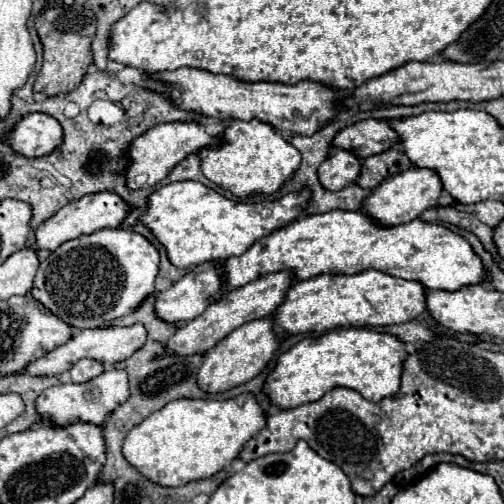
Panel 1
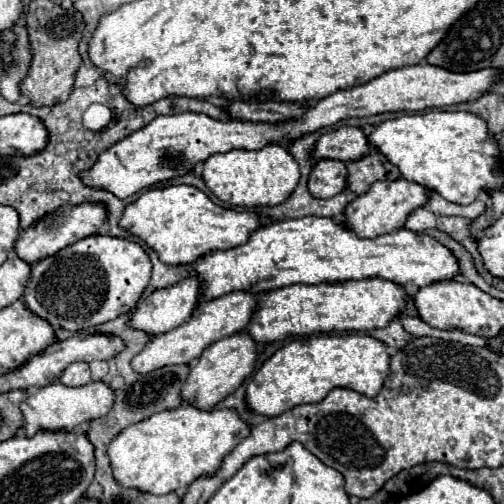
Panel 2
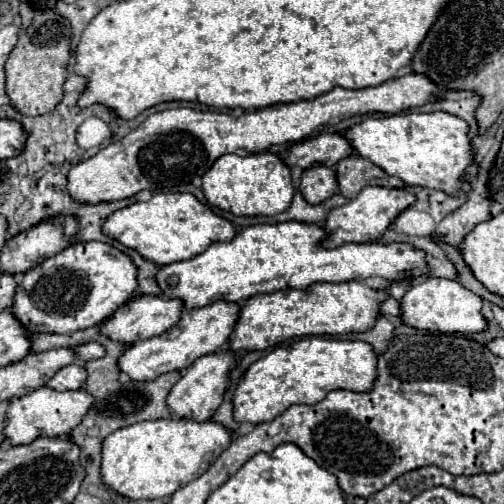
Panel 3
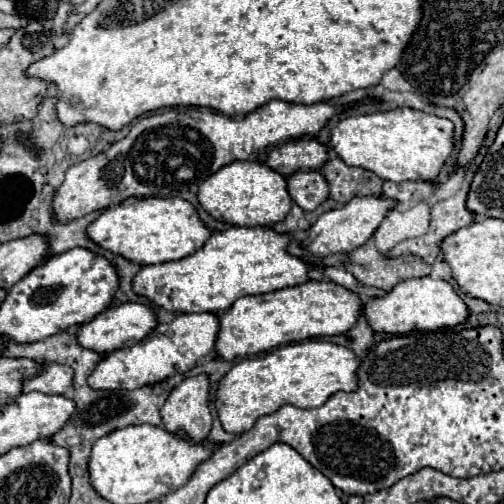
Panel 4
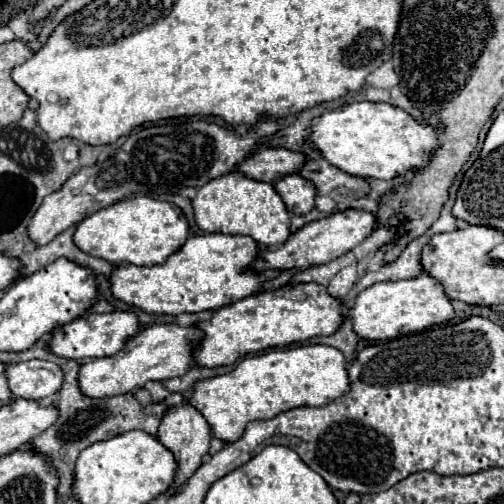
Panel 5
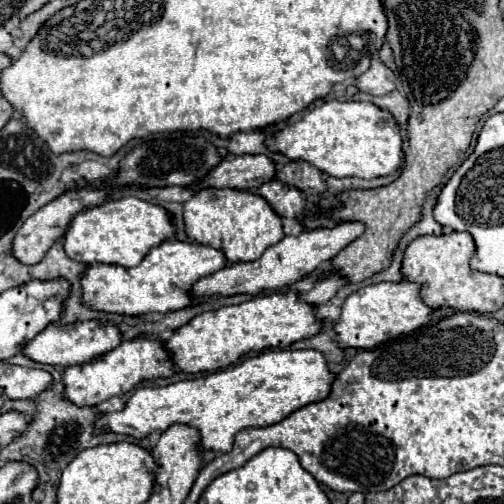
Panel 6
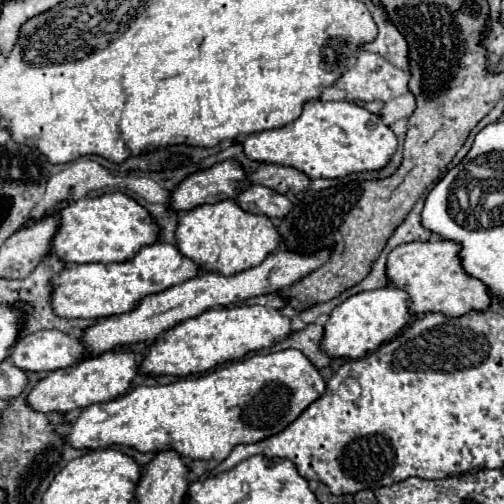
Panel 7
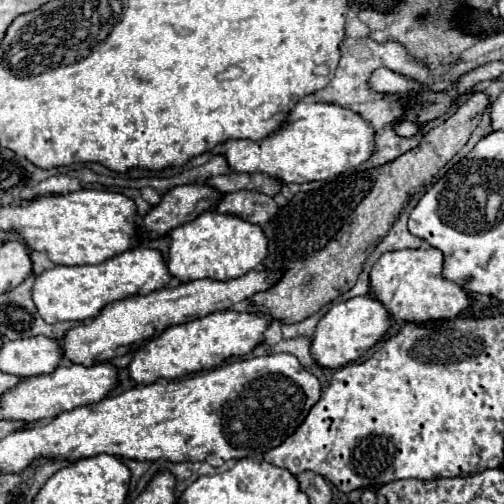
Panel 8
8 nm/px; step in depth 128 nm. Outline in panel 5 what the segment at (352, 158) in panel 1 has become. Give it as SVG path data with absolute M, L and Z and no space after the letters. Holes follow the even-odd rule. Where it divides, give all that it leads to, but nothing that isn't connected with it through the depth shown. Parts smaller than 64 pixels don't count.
M288 174L274 182L274 188L292 214L308 214L314 208L314 198L318 192L310 180L298 174Z

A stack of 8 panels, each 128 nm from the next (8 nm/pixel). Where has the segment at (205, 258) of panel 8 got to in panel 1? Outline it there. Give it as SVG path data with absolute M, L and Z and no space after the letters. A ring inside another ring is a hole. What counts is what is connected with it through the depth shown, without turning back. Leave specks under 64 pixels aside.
M232 120L222 132L222 146L212 148L202 158L202 172L214 184L244 198L250 194L272 194L292 178L300 166L300 152L286 142L274 126L262 120Z

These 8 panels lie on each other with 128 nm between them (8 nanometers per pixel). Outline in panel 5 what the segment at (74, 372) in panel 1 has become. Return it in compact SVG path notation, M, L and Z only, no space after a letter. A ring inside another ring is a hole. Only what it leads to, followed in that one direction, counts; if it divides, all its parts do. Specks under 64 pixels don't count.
M28 360L6 366L10 390L16 398L40 400L62 388L64 372L58 364L46 360Z

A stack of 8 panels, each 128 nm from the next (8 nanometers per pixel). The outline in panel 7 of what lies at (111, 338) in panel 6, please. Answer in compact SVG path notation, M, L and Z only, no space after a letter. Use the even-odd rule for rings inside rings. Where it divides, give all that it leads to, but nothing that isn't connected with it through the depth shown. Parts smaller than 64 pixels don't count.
M40 330L22 336L12 348L12 360L18 368L32 372L52 372L70 368L84 358L86 348L80 338L72 338L60 330Z

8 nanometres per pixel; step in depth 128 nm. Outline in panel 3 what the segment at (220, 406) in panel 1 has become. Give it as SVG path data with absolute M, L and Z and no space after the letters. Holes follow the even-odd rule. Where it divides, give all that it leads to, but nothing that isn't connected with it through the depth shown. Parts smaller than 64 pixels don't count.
M160 418L152 422L138 422L112 432L104 440L100 474L104 484L108 484L114 492L128 496L132 500L164 498L172 496L178 488L186 486L188 482L196 480L200 474L204 474L216 462L216 458L230 446L230 442L232 442L232 432L212 420L196 422L190 418Z

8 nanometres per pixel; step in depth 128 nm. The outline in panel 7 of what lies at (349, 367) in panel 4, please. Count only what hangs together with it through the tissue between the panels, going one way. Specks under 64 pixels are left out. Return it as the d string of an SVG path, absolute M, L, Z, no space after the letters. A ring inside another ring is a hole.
M280 350L280 352L272 352L272 354L256 354L256 356L250 356L250 358L244 358L244 360L238 360L238 362L230 362L230 366L220 366L208 374L202 374L202 376L196 376L196 378L184 378L184 380L178 380L174 384L168 384L168 386L138 386L130 392L126 392L124 396L112 400L112 402L102 402L102 404L92 404L88 408L82 410L82 414L72 422L72 424L64 424L60 428L56 428L56 432L60 432L68 444L72 444L74 448L108 448L108 446L130 446L130 448L136 448L140 452L158 452L158 450L166 450L166 448L172 448L176 450L180 456L188 458L188 460L216 460L216 462L222 462L236 444L252 444L252 442L260 442L272 434L278 434L282 432L290 422L294 422L314 400L318 400L322 394L326 392L326 384L324 384L324 378L320 376L320 372L316 370L316 366L302 354L302 352L296 352L296 350Z

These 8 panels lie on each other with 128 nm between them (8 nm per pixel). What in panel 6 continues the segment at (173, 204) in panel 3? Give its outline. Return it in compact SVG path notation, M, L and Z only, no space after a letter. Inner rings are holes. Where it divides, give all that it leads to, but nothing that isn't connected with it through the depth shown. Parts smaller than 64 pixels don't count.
M126 196L78 212L64 236L64 250L72 260L84 264L104 262L128 268L138 266L154 246L172 240L174 234L176 230L170 220L170 214L162 206L134 196Z

